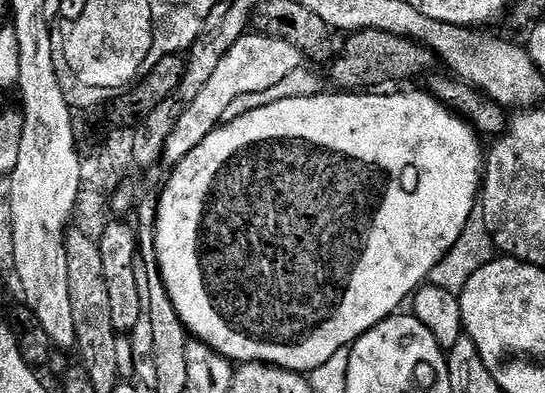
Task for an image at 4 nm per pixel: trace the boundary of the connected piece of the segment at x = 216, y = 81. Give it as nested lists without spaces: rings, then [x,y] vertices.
[[[245,34],[221,58],[221,63],[217,66],[217,71],[209,77],[209,83],[201,86],[201,94],[193,98],[189,105],[189,110],[177,118],[173,126],[173,132],[169,134],[167,145],[163,147],[162,159],[168,160],[168,165],[174,166],[186,158],[190,152],[197,150],[201,142],[210,134],[212,125],[222,123],[225,110],[241,94],[257,94],[261,90],[269,90],[269,86],[277,86],[281,78],[286,78],[288,74],[293,74],[304,63],[305,57],[297,50],[297,46],[289,46],[289,42],[278,40],[272,36],[260,36],[258,34]]]

